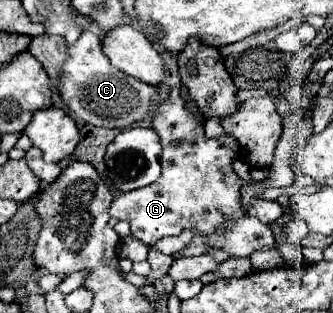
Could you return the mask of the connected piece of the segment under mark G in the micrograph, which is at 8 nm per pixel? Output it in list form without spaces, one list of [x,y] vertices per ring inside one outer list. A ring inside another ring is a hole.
[[[172,90],[158,108],[154,130],[162,140],[160,180],[120,194],[110,206],[112,216],[130,224],[132,236],[152,246],[166,236],[178,236],[184,228],[192,228],[198,234],[208,234],[210,246],[222,248],[232,256],[250,256],[254,250],[274,246],[272,230],[240,208],[242,181],[232,170],[238,152],[238,140],[234,136],[224,134],[208,140],[204,126],[188,112],[180,90]],[[218,226],[226,226],[226,232],[216,232]]]

